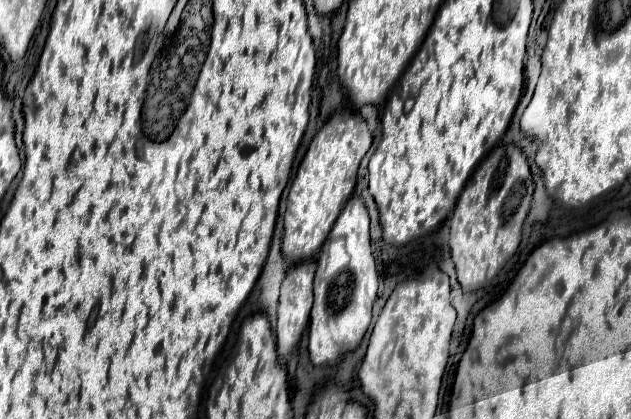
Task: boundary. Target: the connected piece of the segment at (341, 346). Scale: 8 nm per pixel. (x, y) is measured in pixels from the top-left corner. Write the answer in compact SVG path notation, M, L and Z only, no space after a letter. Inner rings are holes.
M353 196L345 204L343 212L339 214L325 246L321 248L319 260L317 260L317 274L315 274L315 302L311 310L311 322L309 322L309 358L313 364L333 364L341 358L343 352L355 350L359 342L363 340L363 334L367 332L371 324L371 306L377 300L377 270L375 270L375 258L371 254L371 242L369 242L369 216L363 198ZM337 238L345 240L345 250L349 254L347 266L335 274L327 276L327 242L333 242Z

